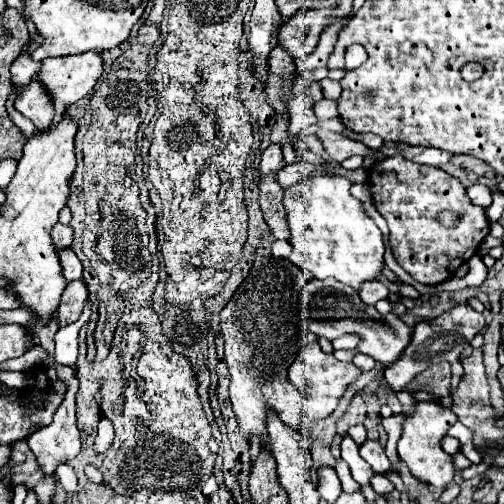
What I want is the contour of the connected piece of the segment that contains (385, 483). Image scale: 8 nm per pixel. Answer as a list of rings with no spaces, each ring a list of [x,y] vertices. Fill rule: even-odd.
[[[374,475],[371,478],[370,483],[371,483],[372,487],[374,488],[374,490],[380,495],[390,493],[395,489],[393,483],[390,482],[383,475],[382,476],[381,475]]]

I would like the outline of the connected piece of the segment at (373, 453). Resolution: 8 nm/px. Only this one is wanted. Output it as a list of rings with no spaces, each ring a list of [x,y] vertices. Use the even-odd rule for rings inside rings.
[[[366,440],[366,442],[360,446],[360,456],[372,466],[374,474],[386,474],[388,468],[390,468],[390,460],[388,460],[384,448],[380,446],[380,442]]]

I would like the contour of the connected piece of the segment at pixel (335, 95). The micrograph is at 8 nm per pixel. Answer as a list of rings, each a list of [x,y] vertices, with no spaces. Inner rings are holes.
[[[324,78],[319,81],[319,84],[322,88],[324,98],[337,100],[340,97],[342,88],[339,82]]]

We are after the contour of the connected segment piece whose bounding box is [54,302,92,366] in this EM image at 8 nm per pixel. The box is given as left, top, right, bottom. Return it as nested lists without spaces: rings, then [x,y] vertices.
[[[86,302],[82,316],[74,324],[68,324],[66,328],[60,328],[56,332],[54,336],[54,360],[58,364],[72,366],[76,363],[76,358],[78,358],[78,336],[82,326],[90,320],[90,314],[92,314],[92,302]]]

